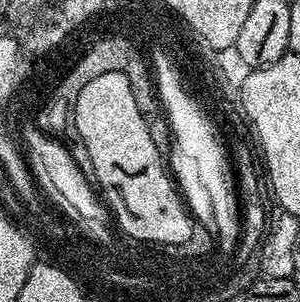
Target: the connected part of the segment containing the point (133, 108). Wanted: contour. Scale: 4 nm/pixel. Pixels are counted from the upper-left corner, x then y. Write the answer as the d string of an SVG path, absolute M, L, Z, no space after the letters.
M114 71L99 73L99 77L83 85L77 103L74 105L72 122L79 129L79 137L83 145L87 145L87 153L91 153L92 178L116 226L122 232L142 241L159 241L161 244L187 241L195 226L194 220L166 160L155 149L155 141L151 141L151 133L147 133L147 125L143 121L143 113L139 113L139 105L135 105L128 76Z

